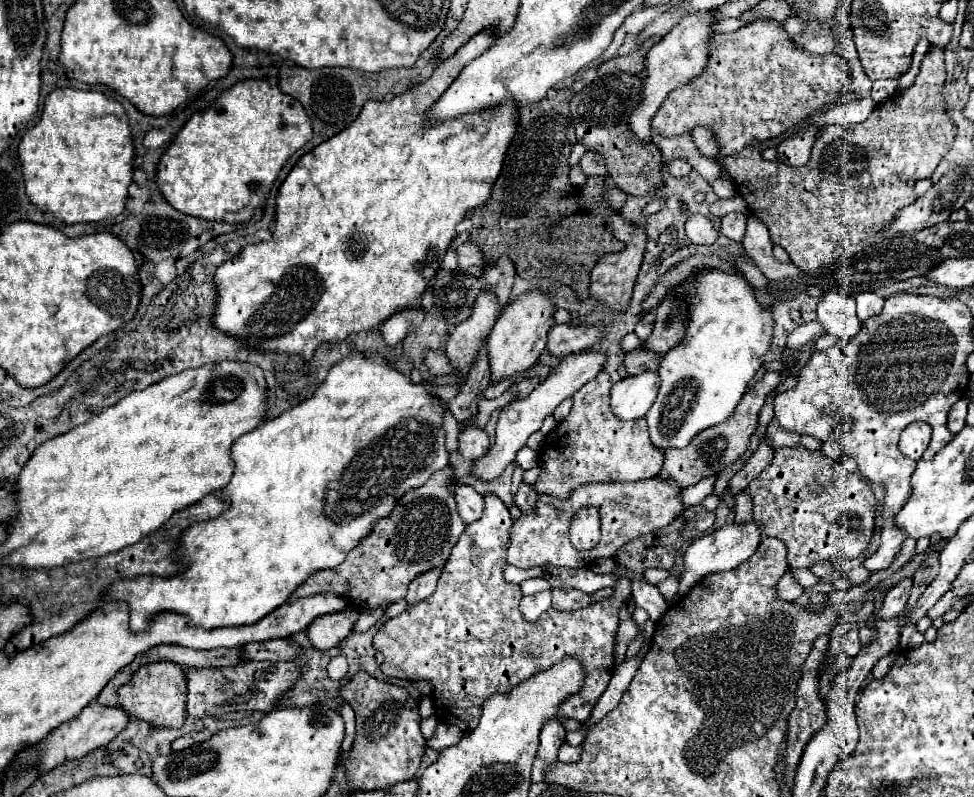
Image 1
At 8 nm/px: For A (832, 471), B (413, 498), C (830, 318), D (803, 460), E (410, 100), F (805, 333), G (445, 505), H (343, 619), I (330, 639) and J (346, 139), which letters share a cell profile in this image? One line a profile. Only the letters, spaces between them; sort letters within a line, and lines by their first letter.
A D
B G
C
E J
F
H I

